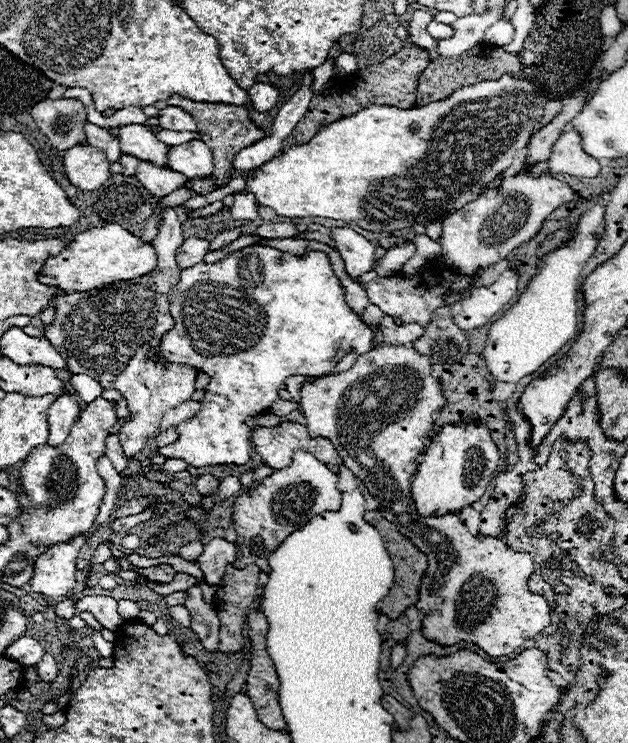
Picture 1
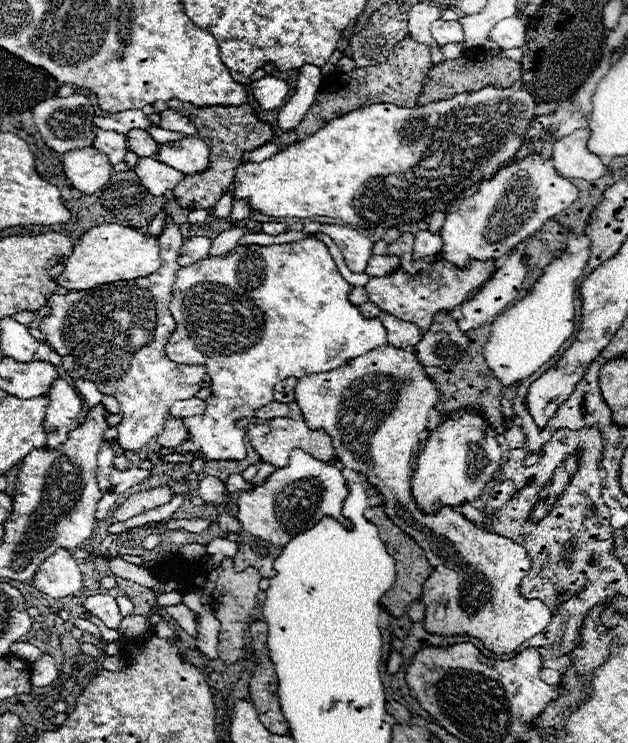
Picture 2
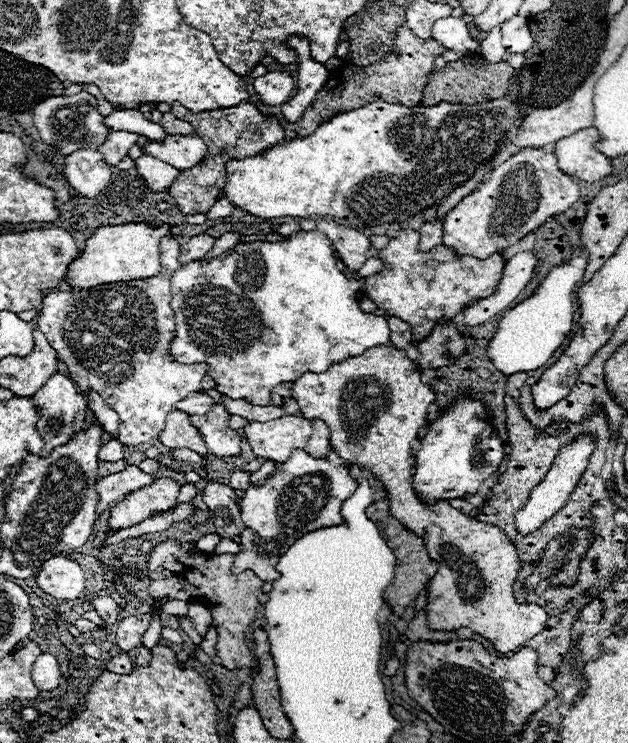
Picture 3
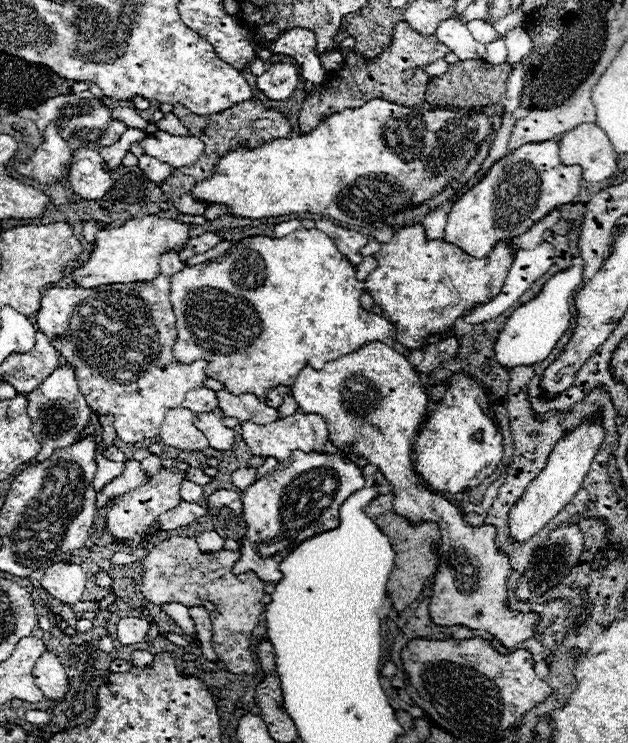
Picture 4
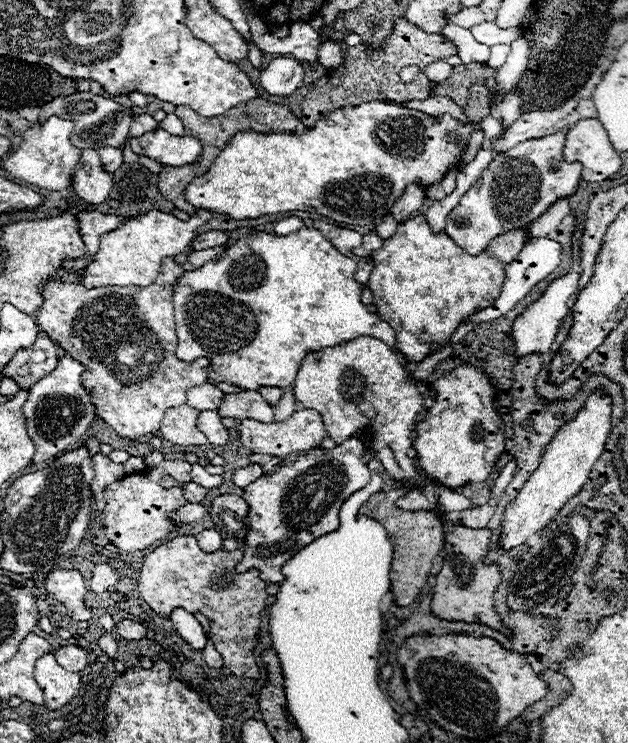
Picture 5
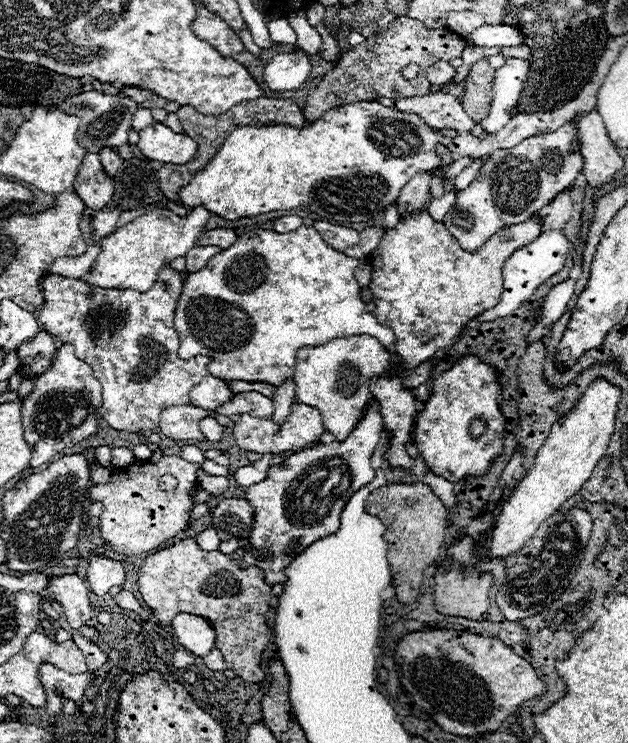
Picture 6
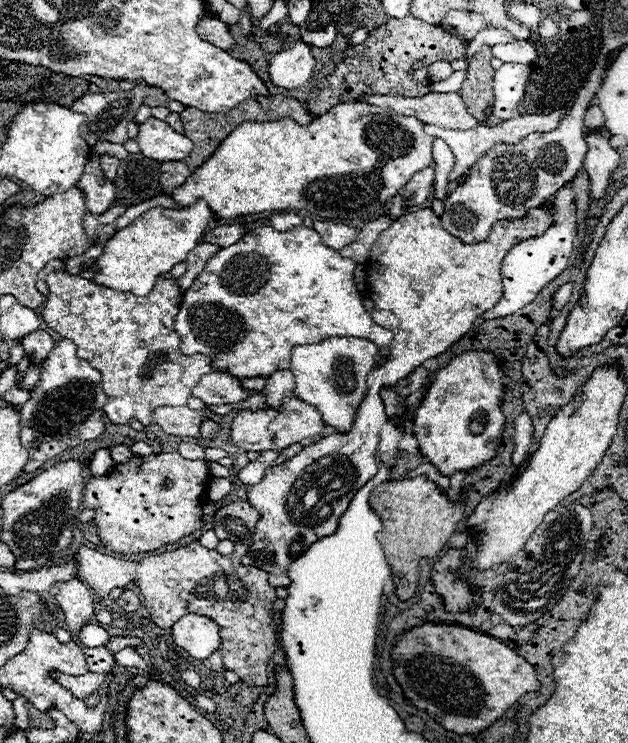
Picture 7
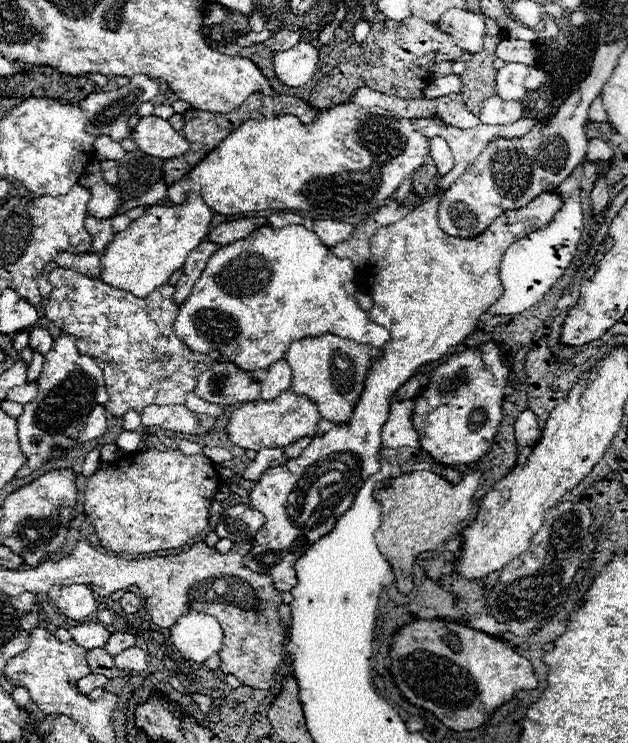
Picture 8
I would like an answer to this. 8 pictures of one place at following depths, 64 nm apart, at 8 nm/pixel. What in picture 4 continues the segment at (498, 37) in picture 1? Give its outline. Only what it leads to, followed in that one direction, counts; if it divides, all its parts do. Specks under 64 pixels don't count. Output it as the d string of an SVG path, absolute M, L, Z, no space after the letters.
M522 22L506 32L504 44L506 44L506 48L508 48L508 64L510 64L510 66L516 64L516 62L520 62L520 60L532 50L532 38L530 38L528 32L522 28Z

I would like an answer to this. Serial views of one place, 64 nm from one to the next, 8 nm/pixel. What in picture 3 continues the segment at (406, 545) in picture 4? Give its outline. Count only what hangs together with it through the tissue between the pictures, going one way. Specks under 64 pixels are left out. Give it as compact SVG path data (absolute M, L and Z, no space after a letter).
M388 498L380 500L380 502L374 502L366 508L366 516L378 526L382 538L386 540L386 544L390 546L390 550L394 552L396 556L396 570L394 570L394 582L386 588L384 592L384 600L390 604L392 612L396 616L400 616L410 602L414 602L418 598L418 594L424 590L428 578L438 570L438 564L434 564L430 560L430 556L426 554L426 550L422 548L422 538L418 538L416 534L412 534L410 530L406 530L396 518L390 516L388 512Z

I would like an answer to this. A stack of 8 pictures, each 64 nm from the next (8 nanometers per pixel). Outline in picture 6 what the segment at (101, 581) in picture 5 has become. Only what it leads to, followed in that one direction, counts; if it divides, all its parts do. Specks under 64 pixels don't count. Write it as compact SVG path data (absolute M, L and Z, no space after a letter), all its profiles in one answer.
M94 556L88 562L88 584L98 596L104 596L108 588L120 586L124 582L124 566L110 558Z

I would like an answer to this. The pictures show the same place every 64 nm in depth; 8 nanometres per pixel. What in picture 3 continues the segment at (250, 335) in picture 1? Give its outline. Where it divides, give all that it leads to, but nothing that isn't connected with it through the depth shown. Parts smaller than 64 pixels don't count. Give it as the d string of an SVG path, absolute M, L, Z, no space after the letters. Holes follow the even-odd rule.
M318 230L312 232L294 232L288 240L284 242L246 242L246 244L238 244L236 248L232 248L230 252L216 256L216 258L208 258L208 260L198 260L198 262L190 262L182 268L178 268L174 272L172 278L172 310L174 310L174 318L176 318L176 336L170 344L170 356L180 362L180 364L196 364L196 362L206 362L208 364L208 376L216 382L216 390L232 400L246 400L254 406L266 406L270 404L270 396L272 396L272 388L288 382L288 380L298 380L304 372L324 372L328 370L332 364L336 362L344 362L346 358L352 358L356 354L366 352L372 346L380 346L380 344L390 344L390 328L386 324L386 320L382 316L376 314L366 314L360 310L358 300L356 300L356 292L362 290L364 282L362 280L348 280L338 268L336 268L336 260L332 256L332 242ZM214 404L202 416L190 416L190 422L200 432L206 448L214 456L240 456L240 434L228 426L232 414L224 404Z

